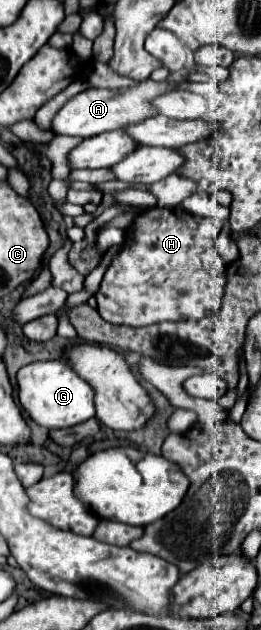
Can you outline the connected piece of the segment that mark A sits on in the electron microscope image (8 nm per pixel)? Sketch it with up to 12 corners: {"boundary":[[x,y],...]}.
{"boundary":[[146,79],[86,89],[52,119],[54,135],[92,137],[154,115],[172,89]]}

